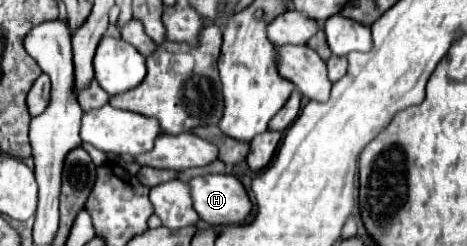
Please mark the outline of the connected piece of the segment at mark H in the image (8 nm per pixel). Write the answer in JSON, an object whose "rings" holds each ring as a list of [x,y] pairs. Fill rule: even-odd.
{"rings":[[[206,174],[196,176],[190,182],[190,194],[194,210],[210,226],[242,224],[250,212],[252,202],[242,182],[232,174]]]}

